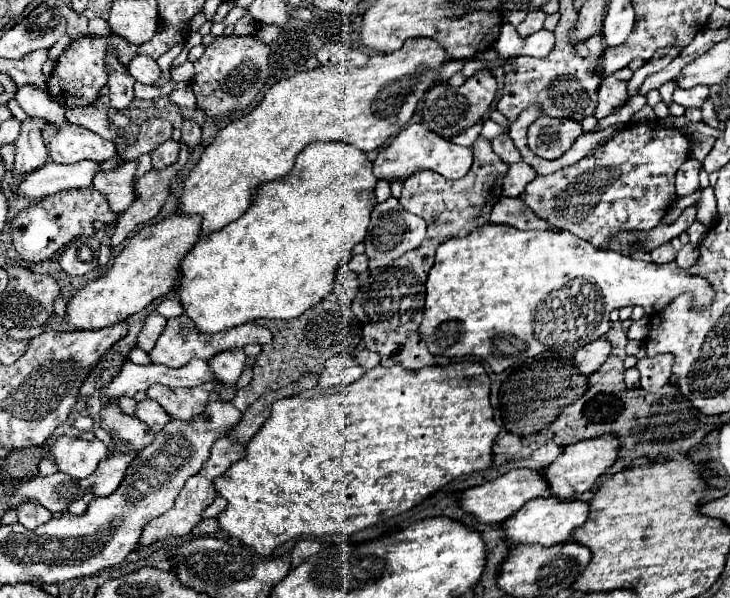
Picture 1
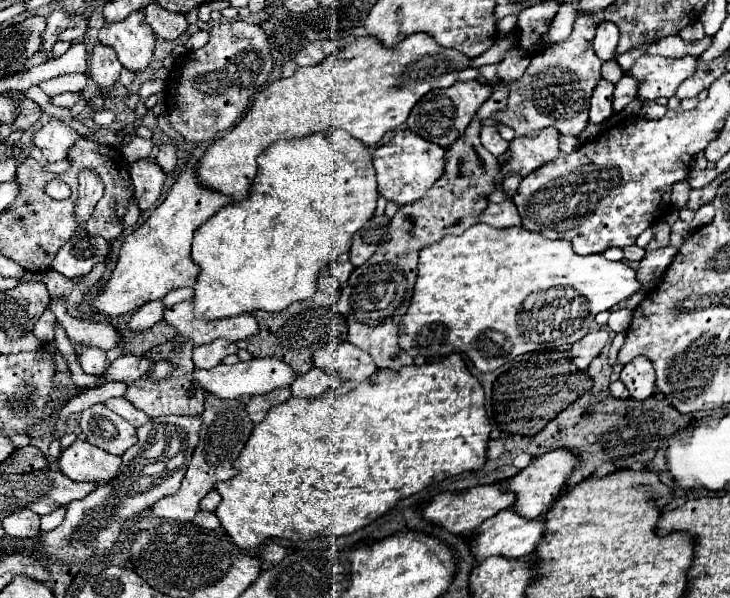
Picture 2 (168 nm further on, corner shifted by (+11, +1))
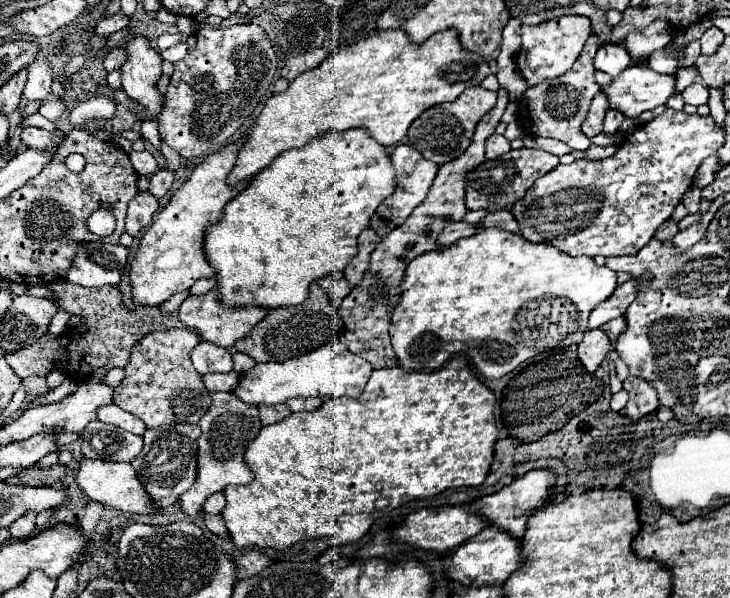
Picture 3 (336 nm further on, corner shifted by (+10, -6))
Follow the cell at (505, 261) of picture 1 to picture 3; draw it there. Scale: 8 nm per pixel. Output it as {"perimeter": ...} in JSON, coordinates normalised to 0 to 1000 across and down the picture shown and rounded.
{"perimeter":[[[656,383],[645,396],[629,400],[593,423],[582,423],[560,440],[549,470],[549,500],[536,527],[533,560],[547,614],[552,617],[596,620],[615,604],[618,594],[634,590],[662,630],[684,634],[730,597],[730,580],[708,567],[708,547],[703,543],[708,525],[719,520],[719,507],[730,507],[725,500],[779,500],[779,507],[790,513],[790,533],[804,540],[812,513],[837,497],[842,480],[845,457],[829,443],[815,443],[810,430],[782,430],[758,410],[725,406],[716,396],[697,400],[697,390],[686,383]]]}

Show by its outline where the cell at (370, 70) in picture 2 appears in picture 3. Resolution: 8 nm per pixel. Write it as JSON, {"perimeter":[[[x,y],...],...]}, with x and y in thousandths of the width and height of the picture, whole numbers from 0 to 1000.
{"perimeter":[[[533,48],[533,52],[516,52],[500,65],[492,65],[484,75],[470,79],[459,92],[451,92],[437,112],[412,122],[401,139],[396,139],[396,149],[390,156],[374,159],[349,209],[338,219],[338,236],[333,239],[333,249],[327,253],[325,273],[314,293],[314,309],[327,306],[333,299],[349,296],[358,283],[368,279],[371,269],[401,246],[412,246],[423,239],[429,229],[451,222],[451,219],[475,219],[484,212],[500,212],[505,216],[508,229],[516,232],[516,239],[527,246],[544,242],[555,226],[560,209],[588,179],[599,172],[618,172],[626,166],[640,145],[659,142],[659,135],[673,125],[670,99],[659,92],[648,92],[645,85],[637,85],[629,69],[629,55],[623,48],[599,55],[588,62],[579,72],[566,72],[560,59],[549,48]]]}

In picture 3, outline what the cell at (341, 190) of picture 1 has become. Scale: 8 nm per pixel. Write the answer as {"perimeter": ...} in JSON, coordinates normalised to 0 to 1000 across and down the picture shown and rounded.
{"perimeter":[[[500,216],[448,222],[412,249],[396,249],[379,259],[366,283],[349,293],[333,323],[316,333],[303,373],[289,376],[281,393],[281,423],[297,450],[297,483],[305,510],[358,510],[374,517],[415,507],[426,470],[456,453],[470,453],[489,426],[492,390],[505,380],[514,349],[541,313],[544,296],[533,253]]]}

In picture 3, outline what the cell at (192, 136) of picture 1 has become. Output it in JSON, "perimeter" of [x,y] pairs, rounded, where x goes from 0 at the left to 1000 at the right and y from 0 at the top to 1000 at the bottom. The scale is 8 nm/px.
{"perimeter":[[[218,283],[204,303],[204,323],[212,333],[223,333],[226,323],[234,316],[234,306],[237,306],[237,289],[229,283]]]}

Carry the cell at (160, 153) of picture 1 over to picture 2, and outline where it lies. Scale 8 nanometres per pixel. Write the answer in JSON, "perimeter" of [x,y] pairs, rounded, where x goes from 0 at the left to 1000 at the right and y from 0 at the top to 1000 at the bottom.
{"perimeter":[[[195,264],[178,274],[178,298],[184,304],[184,331],[192,351],[197,355],[219,331],[227,288],[219,281],[214,268]]]}

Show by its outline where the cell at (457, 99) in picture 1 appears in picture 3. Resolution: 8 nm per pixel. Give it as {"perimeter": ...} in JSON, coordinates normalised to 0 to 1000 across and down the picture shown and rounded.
{"perimeter":[[[662,145],[637,149],[626,169],[590,179],[579,192],[574,192],[566,202],[566,209],[560,212],[560,222],[558,222],[560,242],[566,242],[582,266],[588,266],[599,276],[626,266],[642,246],[653,206],[659,202],[659,196],[664,189],[670,189],[678,179],[678,169],[681,169],[681,156],[675,156],[675,152],[667,152]]]}

